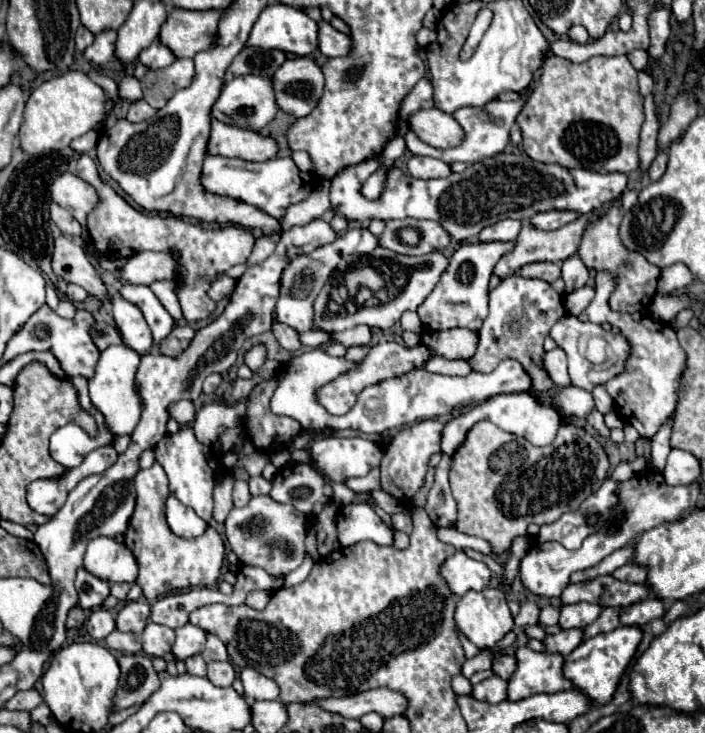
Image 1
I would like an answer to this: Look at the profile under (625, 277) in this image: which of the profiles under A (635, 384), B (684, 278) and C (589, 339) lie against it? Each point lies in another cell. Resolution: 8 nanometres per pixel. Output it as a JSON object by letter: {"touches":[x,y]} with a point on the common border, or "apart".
{"A":{"touches":[612,293]},"B":{"touches":[657,280]},"C":"apart"}

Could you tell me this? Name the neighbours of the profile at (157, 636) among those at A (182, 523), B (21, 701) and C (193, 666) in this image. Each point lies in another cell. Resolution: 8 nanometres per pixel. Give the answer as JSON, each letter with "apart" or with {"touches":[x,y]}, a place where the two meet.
{"A":"apart","B":"apart","C":"apart"}

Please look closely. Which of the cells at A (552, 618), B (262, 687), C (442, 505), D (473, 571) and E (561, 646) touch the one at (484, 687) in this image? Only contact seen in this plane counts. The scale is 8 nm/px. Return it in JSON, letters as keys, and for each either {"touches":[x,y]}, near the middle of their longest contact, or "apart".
{"A":"apart","B":"apart","C":"apart","D":"apart","E":"apart"}

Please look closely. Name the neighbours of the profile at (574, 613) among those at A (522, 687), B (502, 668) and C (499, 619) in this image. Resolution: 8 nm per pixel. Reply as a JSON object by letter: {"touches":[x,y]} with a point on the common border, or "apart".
{"A":"apart","B":"apart","C":"apart"}

